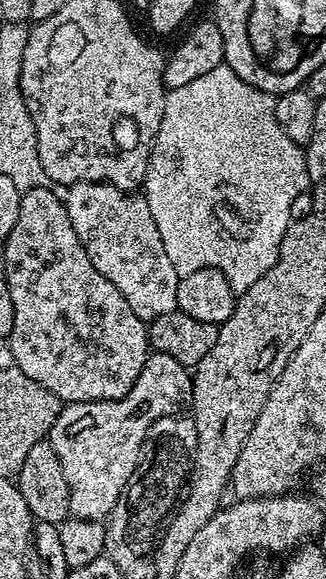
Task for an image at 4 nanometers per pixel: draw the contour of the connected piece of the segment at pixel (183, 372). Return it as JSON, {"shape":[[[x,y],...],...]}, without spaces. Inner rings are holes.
{"shape":[[[149,351],[146,362],[128,393],[117,400],[87,400],[86,402],[68,402],[61,407],[54,426],[48,431],[46,437],[50,446],[54,446],[54,454],[58,454],[58,462],[62,462],[62,474],[68,472],[66,486],[72,484],[72,499],[70,508],[76,508],[80,512],[78,520],[103,521],[114,510],[114,502],[122,494],[130,474],[134,474],[134,466],[138,462],[138,454],[142,442],[146,438],[146,430],[158,418],[163,416],[175,416],[180,408],[189,403],[192,395],[192,376],[189,369],[182,362],[170,358],[170,354]],[[151,370],[157,370],[155,378],[150,382]]]}

